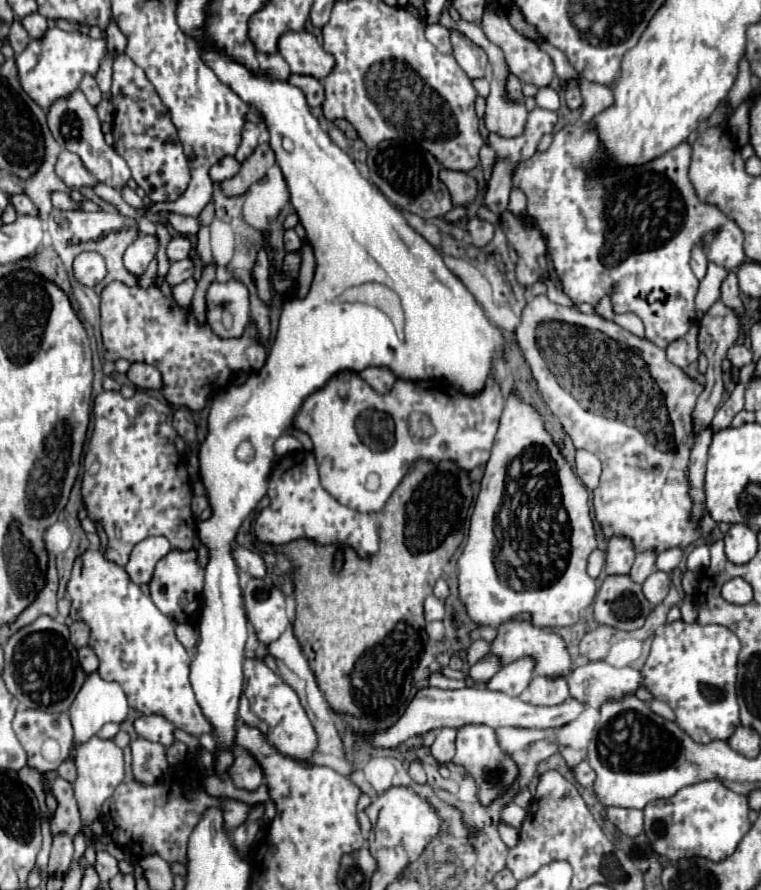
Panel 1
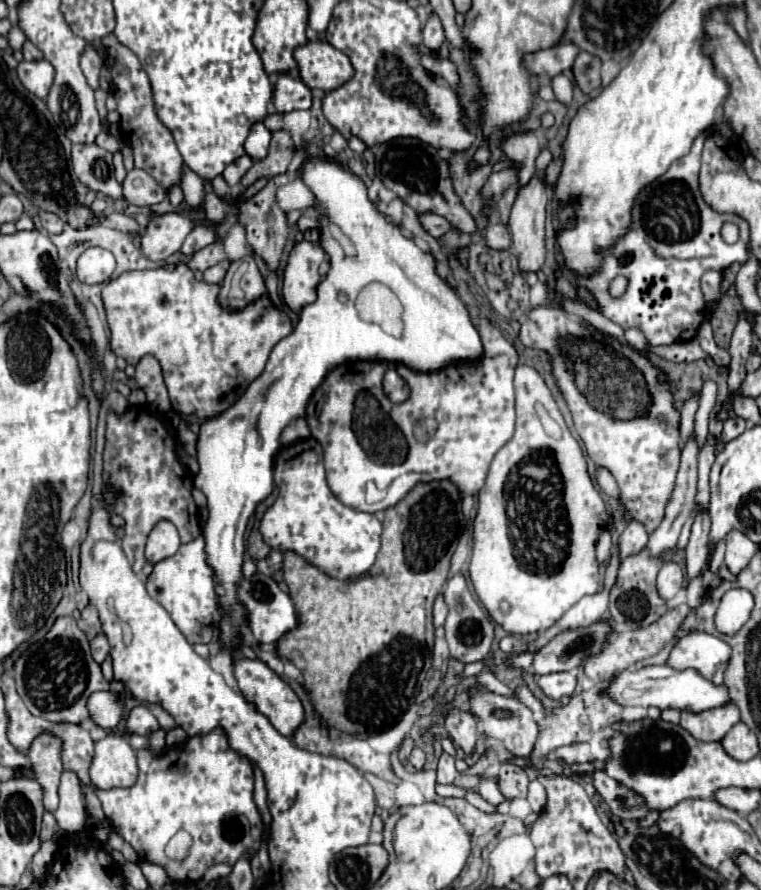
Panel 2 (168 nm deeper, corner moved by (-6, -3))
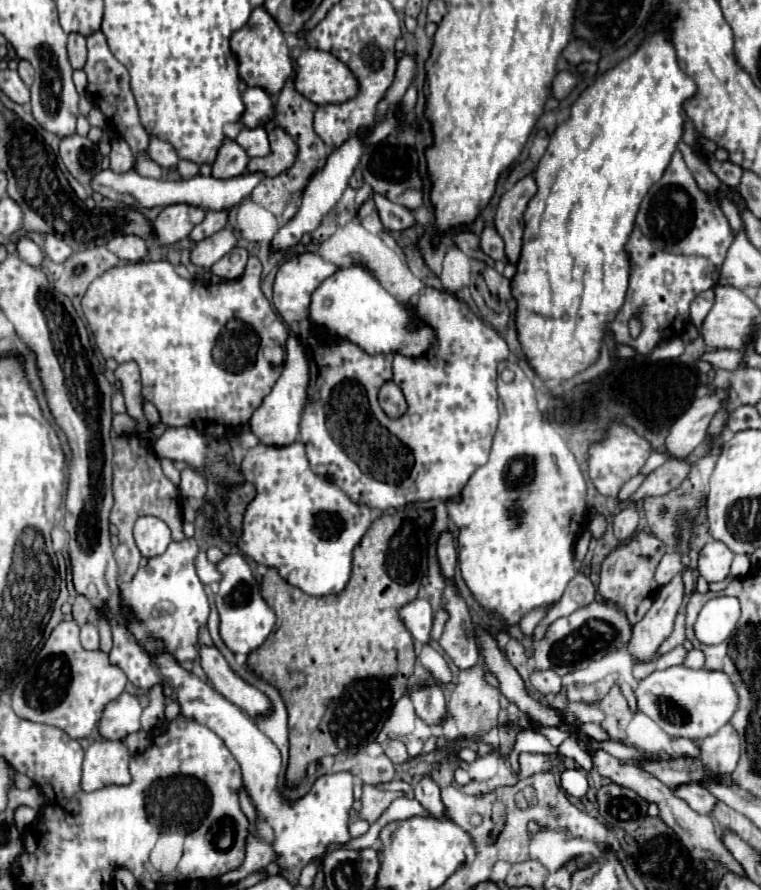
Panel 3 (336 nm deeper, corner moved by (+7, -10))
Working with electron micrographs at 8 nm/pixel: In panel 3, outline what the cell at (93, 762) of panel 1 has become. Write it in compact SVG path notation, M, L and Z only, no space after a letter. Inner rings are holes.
M94 741L84 753L82 789L96 791L104 785L128 785L130 751L124 741Z

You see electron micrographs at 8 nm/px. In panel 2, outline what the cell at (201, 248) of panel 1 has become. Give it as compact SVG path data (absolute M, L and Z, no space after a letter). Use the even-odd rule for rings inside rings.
M187 166L183 168L183 182L181 182L181 190L185 194L185 202L191 210L199 210L205 206L205 186L203 186L203 180L193 172L189 170Z

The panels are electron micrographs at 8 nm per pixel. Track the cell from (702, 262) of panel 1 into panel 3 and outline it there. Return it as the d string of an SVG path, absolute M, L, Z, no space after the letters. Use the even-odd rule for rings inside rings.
M708 289L708 291L704 291L704 293L700 293L696 299L694 299L694 303L692 303L692 309L690 309L690 317L692 317L692 323L696 325L696 327L700 327L700 323L704 321L704 315L708 315L708 311L710 311L710 307L714 305L714 289Z

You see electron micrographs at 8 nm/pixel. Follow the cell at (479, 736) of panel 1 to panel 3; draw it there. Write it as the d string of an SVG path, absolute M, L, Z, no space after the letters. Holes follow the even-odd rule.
M412 685L408 689L408 697L414 703L416 715L422 717L428 725L442 723L442 719L446 715L446 701L444 701L440 685L426 685L426 687Z

